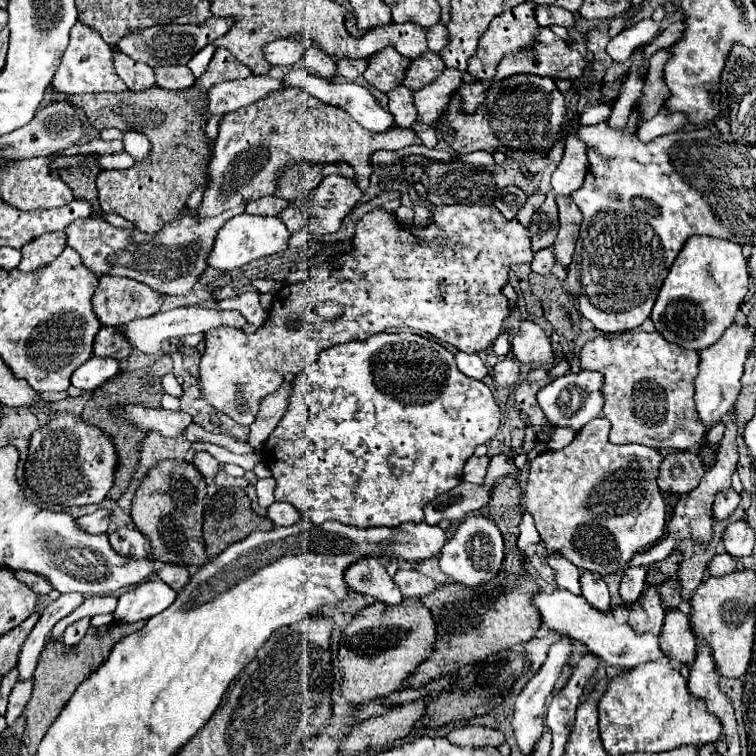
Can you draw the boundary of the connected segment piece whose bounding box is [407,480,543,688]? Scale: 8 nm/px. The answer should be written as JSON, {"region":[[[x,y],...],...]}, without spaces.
{"region":[[[505,480],[497,484],[493,500],[489,500],[489,512],[505,538],[505,558],[497,576],[487,584],[473,588],[455,582],[445,584],[421,598],[421,602],[431,608],[433,618],[437,620],[439,638],[429,660],[425,660],[425,664],[421,664],[421,668],[417,668],[417,672],[407,680],[411,688],[421,688],[441,676],[461,676],[465,670],[485,660],[489,654],[513,648],[521,642],[529,642],[541,628],[541,614],[533,606],[533,596],[541,588],[537,586],[537,580],[527,572],[529,562],[525,560],[523,550],[517,548],[519,524],[523,516],[521,498],[521,486],[515,480]]]}

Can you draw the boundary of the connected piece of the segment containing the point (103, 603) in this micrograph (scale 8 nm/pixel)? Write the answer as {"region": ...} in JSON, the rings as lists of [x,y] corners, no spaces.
{"region":[[[91,596],[91,598],[85,598],[85,602],[83,602],[77,610],[73,610],[69,616],[65,616],[61,622],[55,624],[55,628],[53,628],[53,632],[49,634],[47,640],[59,640],[59,638],[63,636],[65,628],[67,628],[69,624],[73,624],[75,620],[81,620],[81,618],[85,618],[85,616],[93,618],[95,614],[113,613],[116,606],[117,598],[114,596]]]}

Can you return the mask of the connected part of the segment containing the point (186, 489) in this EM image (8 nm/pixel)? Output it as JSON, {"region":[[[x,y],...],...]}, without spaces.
{"region":[[[163,460],[147,472],[139,488],[135,490],[131,518],[137,524],[137,530],[141,530],[149,538],[155,560],[185,566],[203,566],[207,562],[205,544],[201,536],[203,498],[205,478],[187,460]]]}

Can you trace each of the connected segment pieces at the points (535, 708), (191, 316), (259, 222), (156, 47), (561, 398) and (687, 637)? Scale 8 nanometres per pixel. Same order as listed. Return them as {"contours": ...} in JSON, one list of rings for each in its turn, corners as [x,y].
{"contours":[[[[563,636],[559,638],[551,650],[549,650],[549,656],[545,660],[545,664],[541,666],[541,670],[527,682],[527,686],[521,690],[521,694],[517,696],[515,700],[515,714],[513,714],[513,728],[515,728],[515,738],[517,738],[517,744],[521,746],[523,754],[529,754],[531,748],[535,746],[535,742],[541,738],[541,734],[545,732],[545,726],[543,726],[543,718],[545,718],[545,704],[547,704],[547,696],[553,692],[553,686],[555,682],[559,680],[561,676],[561,670],[563,666],[569,662],[571,654],[575,650],[575,640],[571,640],[569,636]]],[[[187,306],[187,308],[175,308],[169,312],[157,312],[155,316],[149,318],[139,318],[129,324],[123,324],[123,332],[133,344],[133,348],[147,352],[147,354],[157,354],[161,350],[161,342],[171,340],[171,338],[183,338],[187,334],[203,334],[207,330],[215,330],[221,326],[231,326],[231,328],[243,328],[245,326],[245,316],[237,310],[217,310],[217,308],[197,308],[197,306]]],[[[239,214],[235,218],[231,218],[229,222],[225,222],[225,226],[219,230],[207,264],[213,268],[219,268],[219,270],[235,270],[235,268],[241,268],[255,258],[271,256],[271,254],[287,250],[289,238],[291,238],[291,232],[279,216]]],[[[211,16],[203,24],[195,24],[195,26],[181,26],[181,24],[151,26],[151,28],[145,28],[145,30],[137,30],[137,32],[125,34],[117,42],[117,48],[121,52],[129,54],[131,58],[151,66],[151,68],[155,68],[155,66],[179,66],[179,64],[187,64],[187,60],[193,54],[197,54],[201,48],[205,48],[207,44],[211,44],[213,40],[217,40],[225,32],[229,32],[231,26],[233,26],[233,20],[231,18],[223,18],[223,16]]],[[[581,370],[577,374],[569,372],[565,376],[553,380],[545,388],[541,388],[537,394],[537,400],[539,400],[539,406],[551,424],[581,430],[587,422],[597,418],[603,410],[605,398],[603,398],[601,386],[603,386],[601,372],[589,372],[589,370]]],[[[667,608],[659,644],[671,660],[691,664],[695,660],[695,634],[689,624],[689,616],[677,608]]]]}

